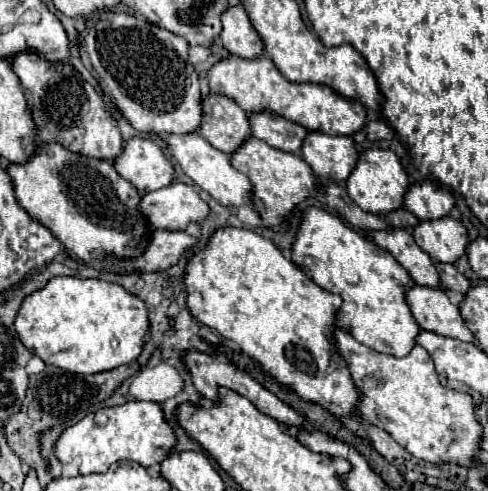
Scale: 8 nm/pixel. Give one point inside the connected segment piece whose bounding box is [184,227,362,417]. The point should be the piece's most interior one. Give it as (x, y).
(239, 284)

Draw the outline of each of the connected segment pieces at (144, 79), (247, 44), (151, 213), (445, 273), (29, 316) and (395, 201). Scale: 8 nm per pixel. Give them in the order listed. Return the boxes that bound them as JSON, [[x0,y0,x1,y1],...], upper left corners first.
[[80,11,202,133],[218,5,264,59],[140,181,210,229],[434,263,470,293],[14,277,148,373],[346,149,408,215]]

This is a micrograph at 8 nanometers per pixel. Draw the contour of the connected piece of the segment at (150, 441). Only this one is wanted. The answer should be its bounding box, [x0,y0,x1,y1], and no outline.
[54,401,176,475]

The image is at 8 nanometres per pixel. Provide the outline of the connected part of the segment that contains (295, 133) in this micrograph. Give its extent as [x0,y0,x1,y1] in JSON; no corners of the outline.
[248,111,306,153]

